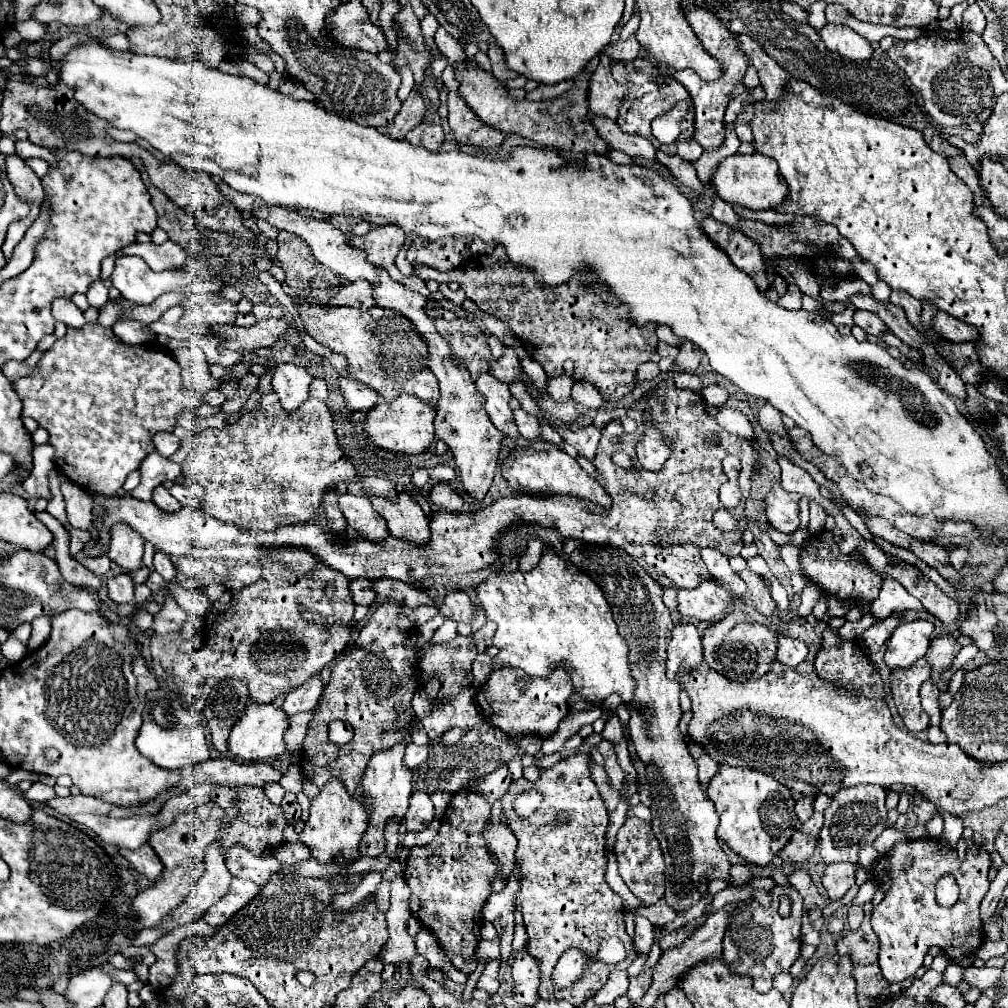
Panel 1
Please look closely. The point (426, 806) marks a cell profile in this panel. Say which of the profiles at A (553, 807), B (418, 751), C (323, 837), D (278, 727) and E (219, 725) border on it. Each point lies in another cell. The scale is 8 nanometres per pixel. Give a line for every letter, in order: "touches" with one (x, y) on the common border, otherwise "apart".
A: apart
B: apart
C: apart
D: apart
E: apart

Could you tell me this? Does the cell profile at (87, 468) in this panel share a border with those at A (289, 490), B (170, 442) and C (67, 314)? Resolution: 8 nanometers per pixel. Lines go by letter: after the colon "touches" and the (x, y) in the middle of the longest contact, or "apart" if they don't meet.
A: touches (204, 430)
B: touches (156, 433)
C: touches (76, 327)

